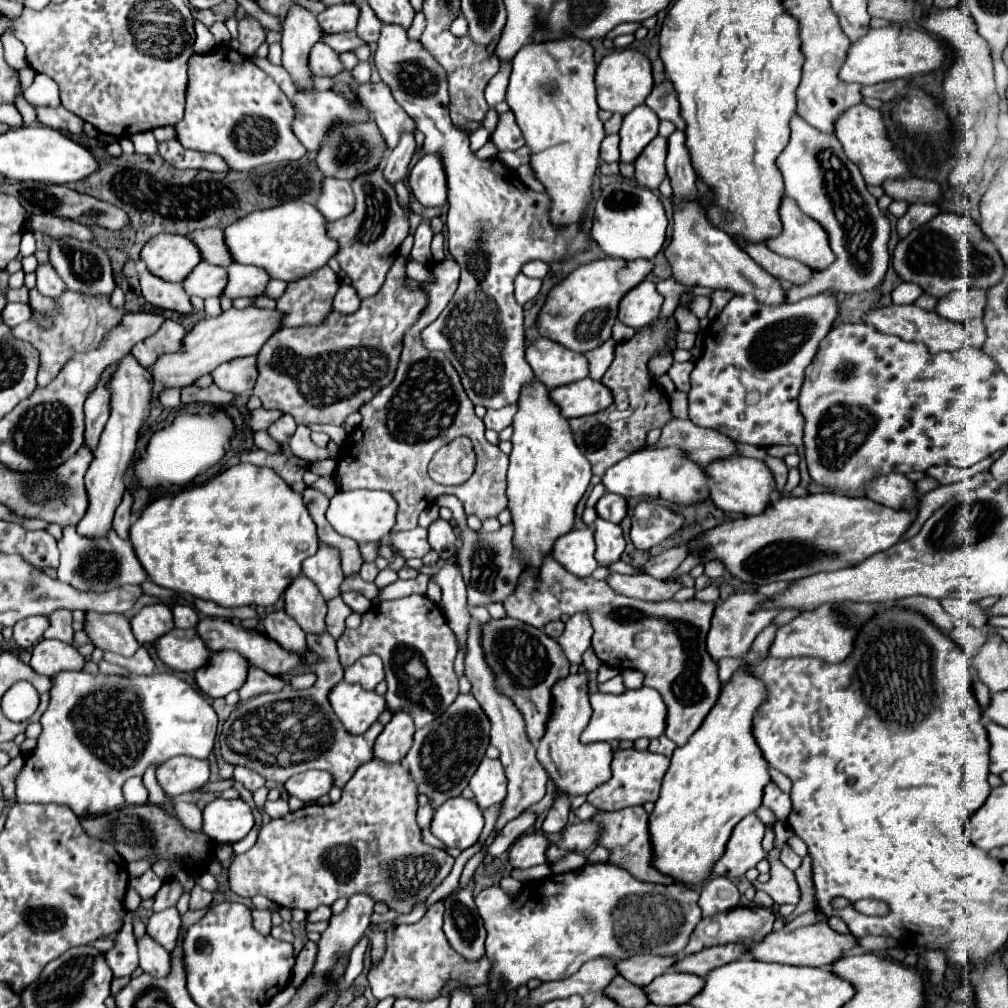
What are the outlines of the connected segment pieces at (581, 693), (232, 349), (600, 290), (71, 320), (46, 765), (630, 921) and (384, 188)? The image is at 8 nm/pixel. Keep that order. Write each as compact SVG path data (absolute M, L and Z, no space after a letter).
M577 672L561 678L553 686L553 714L549 714L549 722L545 734L537 746L537 758L543 768L553 778L553 784L561 788L567 796L589 794L599 784L611 778L611 756L613 750L607 742L581 744L579 734L589 724L591 704L589 704L589 678L587 672Z
M251 304L243 310L229 308L227 312L221 312L217 318L201 320L185 336L183 352L163 354L155 362L155 366L151 370L153 380L155 380L153 398L159 398L159 392L163 388L171 388L171 386L183 388L183 386L193 384L199 376L211 374L223 362L229 362L229 360L241 358L241 356L257 356L259 350L263 348L263 344L271 338L271 334L283 328L283 318L285 318L285 314L281 314L279 310L257 308Z
M603 258L579 266L563 282L559 282L547 296L539 314L541 336L575 352L587 352L611 338L611 328L617 322L621 298L639 286L653 272L651 260L619 260Z
M65 292L63 296L57 298L57 304L61 304L61 314L51 318L53 320L53 328L49 330L41 330L37 326L37 320L47 318L39 312L35 312L31 316L31 320L15 326L11 332L15 338L25 340L29 344L33 344L39 354L41 354L41 368L39 368L39 386L47 386L65 366L65 362L69 358L73 358L73 354L77 352L87 352L87 350L95 350L95 346L99 346L107 334L107 330L113 330L113 326L121 324L121 318L125 316L125 308L115 308L111 306L111 298L101 294L101 298L85 298L85 294L73 294L73 292Z
M61 672L55 676L53 686L51 686L51 700L49 706L45 710L45 714L41 716L41 726L43 732L37 740L35 750L29 752L29 756L25 758L25 764L21 766L17 778L15 778L15 786L17 786L17 800L19 802L37 802L37 804L65 804L69 806L77 816L81 814L105 814L109 810L121 808L123 806L123 794L121 788L123 784L133 778L133 776L143 776L145 770L149 766L159 766L165 760L173 758L173 756L193 756L193 758L207 758L213 750L215 744L215 734L217 734L217 714L213 710L213 706L185 680L181 680L179 676L175 676L173 672L157 672L151 676L115 676L115 674L87 674L87 672Z
M585 864L581 866L579 870L575 872L565 872L565 874L551 874L543 880L531 880L527 884L523 884L521 892L511 898L509 894L505 894L505 890L501 886L491 886L491 888L485 888L477 898L475 898L475 904L479 908L479 914L485 922L485 930L487 930L487 942L485 942L485 948L487 948L487 960L491 962L491 970L489 970L489 978L487 978L487 986L489 986L489 992L493 994L505 994L507 990L517 990L519 986L525 986L529 980L537 978L541 982L551 982L551 980L563 980L571 974L575 974L581 964L593 960L593 958L599 958L599 956L611 956L611 958L617 958L617 960L625 960L625 958L631 958L635 954L671 954L671 956L679 956L683 952L683 948L687 946L689 942L689 936L693 932L693 928L697 926L697 922L701 920L701 908L697 906L697 900L699 900L699 892L685 886L685 884L671 884L671 886L659 886L659 884L647 884L647 882L639 882L635 880L627 870L621 870L613 864Z
M381 170L357 176L351 186L357 198L355 210L337 222L329 222L327 232L333 240L339 242L337 260L341 264L341 270L353 280L357 296L369 298L379 292L385 282L385 274L397 258L399 246L409 234L409 218L407 212L399 206L397 194L393 186L389 186L389 182L383 178Z

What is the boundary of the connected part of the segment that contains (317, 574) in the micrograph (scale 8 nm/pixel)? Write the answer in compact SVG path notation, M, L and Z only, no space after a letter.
M319 542L317 554L303 562L303 574L317 584L317 588L325 600L339 596L341 594L339 586L345 578L345 574L341 570L339 550L325 542Z

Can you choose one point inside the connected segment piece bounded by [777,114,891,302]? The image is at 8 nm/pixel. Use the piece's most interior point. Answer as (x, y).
(827, 186)

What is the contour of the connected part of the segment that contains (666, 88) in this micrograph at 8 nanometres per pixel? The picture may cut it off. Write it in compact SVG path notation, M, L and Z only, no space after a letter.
M663 80L661 84L655 84L651 94L645 102L651 110L657 112L661 120L671 120L679 130L685 130L685 120L681 118L681 108L677 102L677 94L673 90L673 84L669 80Z

